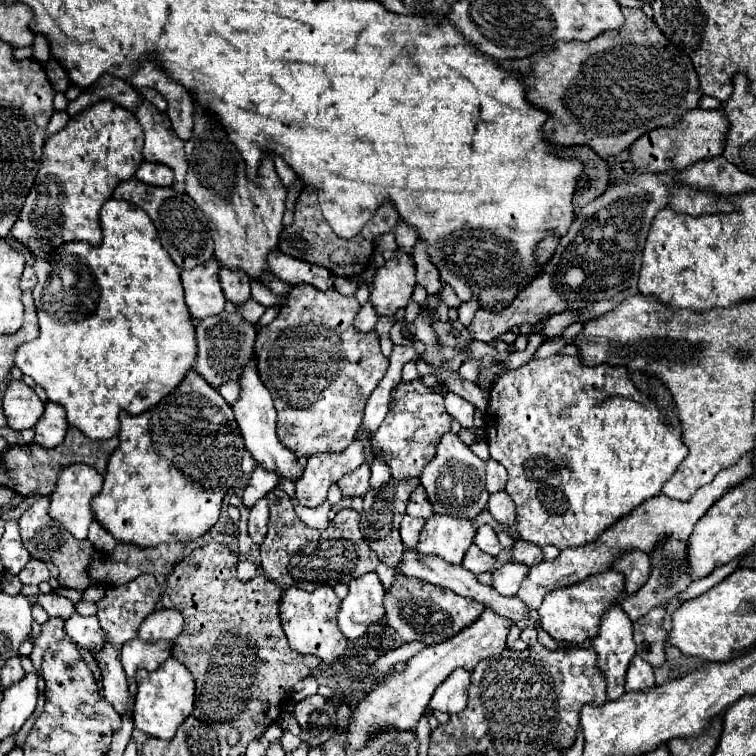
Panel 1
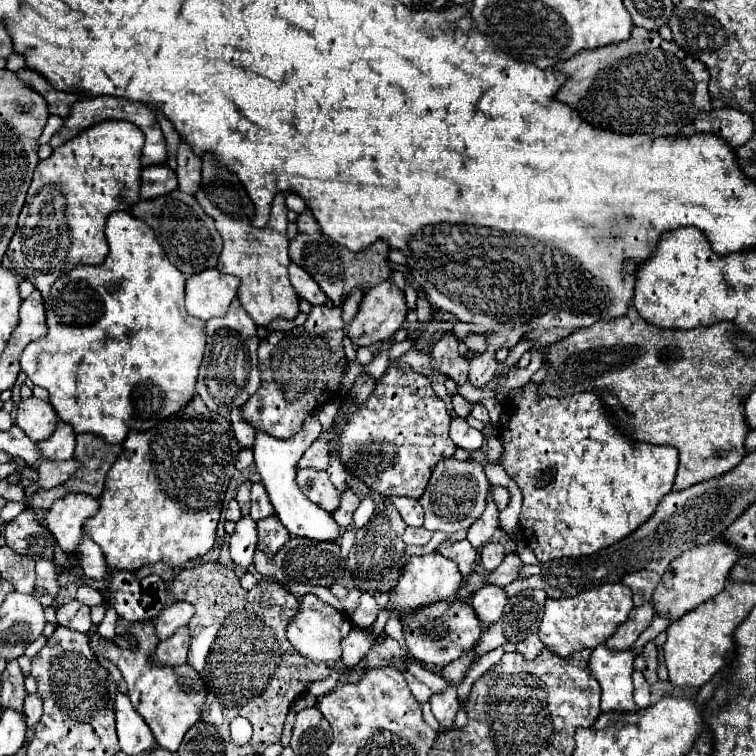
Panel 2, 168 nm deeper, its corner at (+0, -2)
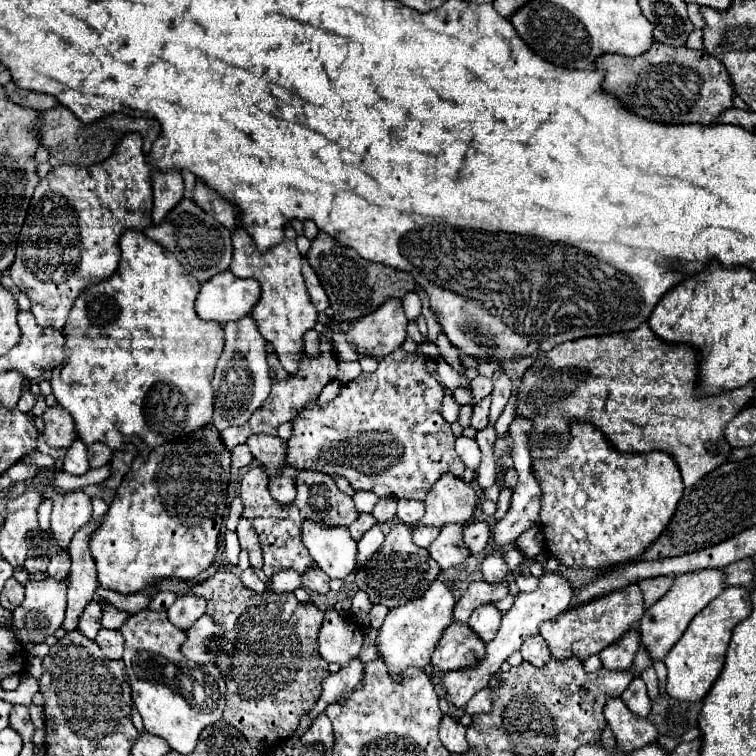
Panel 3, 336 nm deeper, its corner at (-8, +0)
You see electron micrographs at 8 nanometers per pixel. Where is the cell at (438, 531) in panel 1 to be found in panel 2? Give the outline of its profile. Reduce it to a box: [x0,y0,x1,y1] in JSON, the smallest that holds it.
[387,550,463,614]

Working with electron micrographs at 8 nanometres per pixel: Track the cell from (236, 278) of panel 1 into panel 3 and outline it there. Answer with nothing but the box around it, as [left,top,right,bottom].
[213,316,271,432]

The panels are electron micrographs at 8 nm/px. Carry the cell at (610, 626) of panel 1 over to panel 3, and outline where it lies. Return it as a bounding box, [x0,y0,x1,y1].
[603,698,657,752]

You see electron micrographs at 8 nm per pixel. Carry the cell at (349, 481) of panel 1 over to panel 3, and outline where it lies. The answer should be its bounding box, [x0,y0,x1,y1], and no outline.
[349,514,375,542]

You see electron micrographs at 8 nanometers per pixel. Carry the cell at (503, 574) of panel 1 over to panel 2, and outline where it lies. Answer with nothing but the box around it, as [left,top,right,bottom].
[471,584,509,626]

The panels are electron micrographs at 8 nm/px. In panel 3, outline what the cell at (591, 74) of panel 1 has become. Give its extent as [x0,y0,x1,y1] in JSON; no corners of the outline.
[595,42,733,124]

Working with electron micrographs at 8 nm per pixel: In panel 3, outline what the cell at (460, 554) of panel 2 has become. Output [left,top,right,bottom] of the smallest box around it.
[427,524,469,570]

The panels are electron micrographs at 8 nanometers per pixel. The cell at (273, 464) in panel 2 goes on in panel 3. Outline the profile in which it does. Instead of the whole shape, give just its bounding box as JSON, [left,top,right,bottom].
[303,520,357,580]

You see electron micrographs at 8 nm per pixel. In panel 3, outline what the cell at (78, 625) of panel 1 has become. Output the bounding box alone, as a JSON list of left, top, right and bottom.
[121,610,225,754]

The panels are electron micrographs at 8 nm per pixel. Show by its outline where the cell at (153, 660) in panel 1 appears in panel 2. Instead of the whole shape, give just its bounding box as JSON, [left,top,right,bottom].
[149,626,189,666]

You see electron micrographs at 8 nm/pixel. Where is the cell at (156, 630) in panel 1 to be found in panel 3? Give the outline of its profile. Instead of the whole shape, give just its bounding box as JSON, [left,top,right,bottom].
[167,594,205,630]

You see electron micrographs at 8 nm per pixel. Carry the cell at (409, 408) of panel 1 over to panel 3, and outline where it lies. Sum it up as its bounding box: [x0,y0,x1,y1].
[287,348,465,500]

